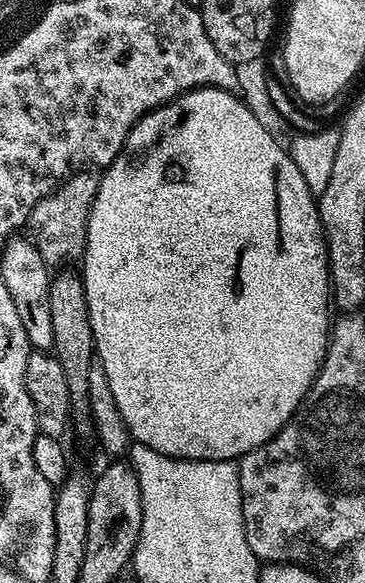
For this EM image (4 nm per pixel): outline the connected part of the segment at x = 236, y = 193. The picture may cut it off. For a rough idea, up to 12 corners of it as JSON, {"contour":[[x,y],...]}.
{"contour":[[235,91],[139,118],[82,263],[132,440],[307,396],[319,204]]}

